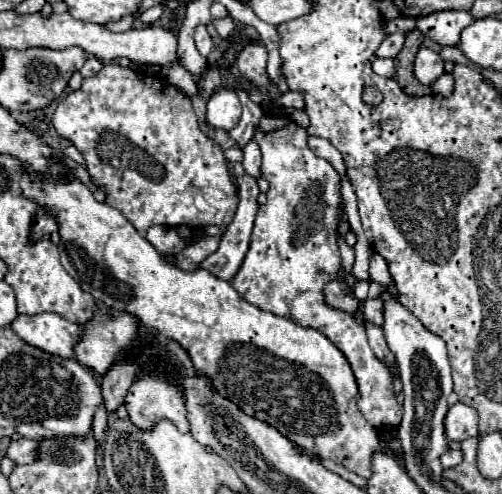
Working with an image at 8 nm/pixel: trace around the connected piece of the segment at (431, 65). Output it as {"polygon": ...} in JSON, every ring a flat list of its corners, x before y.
{"polygon":[[421,47,415,55,415,77,423,85,431,85,443,75,443,59,433,49]]}

